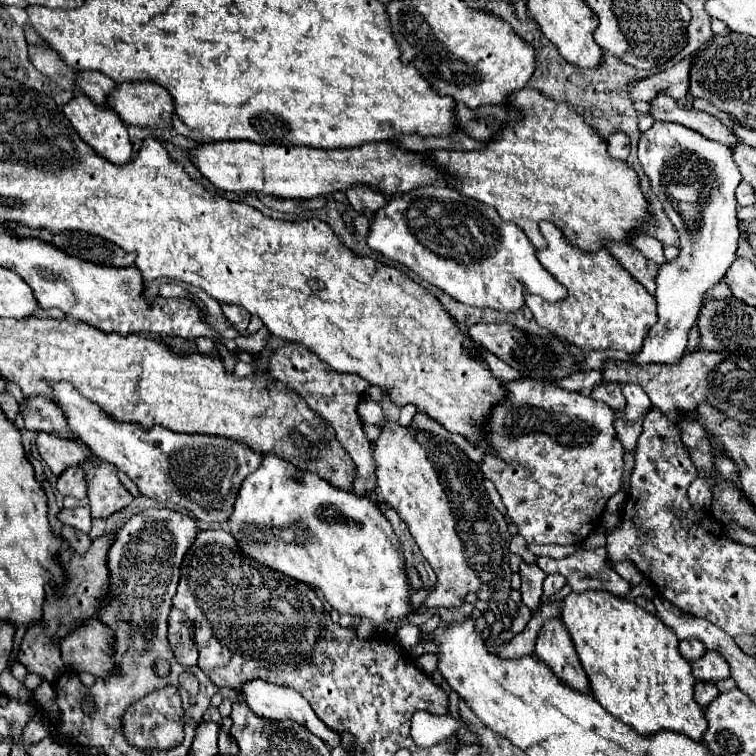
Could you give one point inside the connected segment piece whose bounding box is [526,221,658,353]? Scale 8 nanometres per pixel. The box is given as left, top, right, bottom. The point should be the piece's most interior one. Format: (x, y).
(605, 308)

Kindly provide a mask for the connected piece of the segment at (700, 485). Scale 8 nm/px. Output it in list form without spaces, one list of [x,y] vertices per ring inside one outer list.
[[[694,479],[692,487],[688,487],[688,499],[694,509],[708,509],[712,503],[712,491],[708,481]]]

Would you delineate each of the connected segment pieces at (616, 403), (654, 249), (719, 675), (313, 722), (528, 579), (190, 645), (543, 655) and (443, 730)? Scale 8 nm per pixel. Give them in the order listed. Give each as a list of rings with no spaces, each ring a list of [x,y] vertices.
[[[602,383],[592,389],[590,397],[596,401],[604,401],[606,405],[610,405],[612,409],[618,409],[618,411],[622,411],[626,405],[624,395],[622,395],[622,385],[618,385],[618,383]]]
[[[634,233],[634,235],[632,235],[632,245],[634,245],[640,253],[644,253],[644,257],[648,257],[650,261],[654,261],[656,265],[666,263],[666,259],[664,259],[664,247],[662,247],[662,243],[660,243],[658,239],[646,237],[644,233]]]
[[[706,651],[704,657],[692,661],[692,673],[698,681],[722,681],[730,677],[730,665],[716,651]]]
[[[254,679],[254,681],[248,681],[248,685],[244,685],[242,695],[244,695],[248,707],[250,707],[256,715],[260,715],[262,719],[272,719],[272,721],[292,719],[292,721],[304,725],[306,729],[310,729],[316,737],[320,737],[324,743],[328,743],[328,745],[332,745],[332,747],[338,747],[338,745],[342,743],[340,735],[338,735],[336,731],[332,731],[330,727],[326,727],[326,725],[316,717],[316,713],[312,711],[310,703],[308,703],[298,691],[294,691],[294,689],[290,689],[290,687],[280,687],[280,685],[272,685],[272,683]]]
[[[522,563],[520,575],[522,575],[522,587],[520,587],[522,601],[534,613],[540,607],[540,601],[542,601],[542,581],[544,581],[546,573],[538,565]]]
[[[174,607],[170,611],[170,621],[168,621],[168,641],[174,651],[176,661],[180,665],[184,665],[184,667],[196,665],[198,651],[196,651],[196,643],[194,643],[192,625],[190,625],[188,617],[184,617],[184,613],[176,611]]]
[[[560,619],[544,623],[536,641],[536,655],[554,671],[554,675],[564,685],[590,695],[588,677],[580,665],[580,659],[576,657],[576,649],[572,649],[572,641]]]
[[[416,711],[412,717],[412,739],[420,747],[432,747],[448,741],[458,733],[460,727],[468,727],[464,719],[456,719],[450,713],[446,715],[430,715],[424,711]]]

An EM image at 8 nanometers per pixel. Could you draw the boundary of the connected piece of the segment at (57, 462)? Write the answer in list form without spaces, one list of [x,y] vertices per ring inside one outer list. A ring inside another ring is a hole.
[[[38,433],[36,445],[40,457],[48,463],[54,475],[60,475],[64,469],[80,465],[88,459],[86,445],[80,445],[80,441],[64,441],[64,437],[56,437],[52,433]]]

